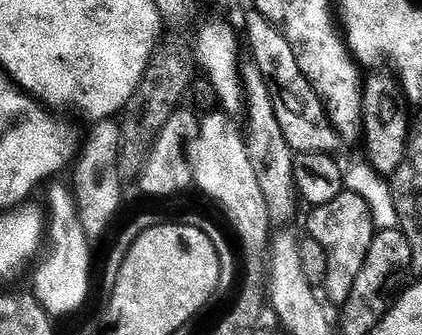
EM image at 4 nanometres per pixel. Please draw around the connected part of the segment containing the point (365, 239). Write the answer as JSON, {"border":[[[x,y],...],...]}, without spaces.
{"border":[[[347,189],[325,206],[313,207],[308,220],[309,237],[320,243],[327,254],[327,274],[324,290],[329,300],[340,308],[348,301],[354,280],[364,264],[367,252],[376,233],[369,207],[362,196]]]}

